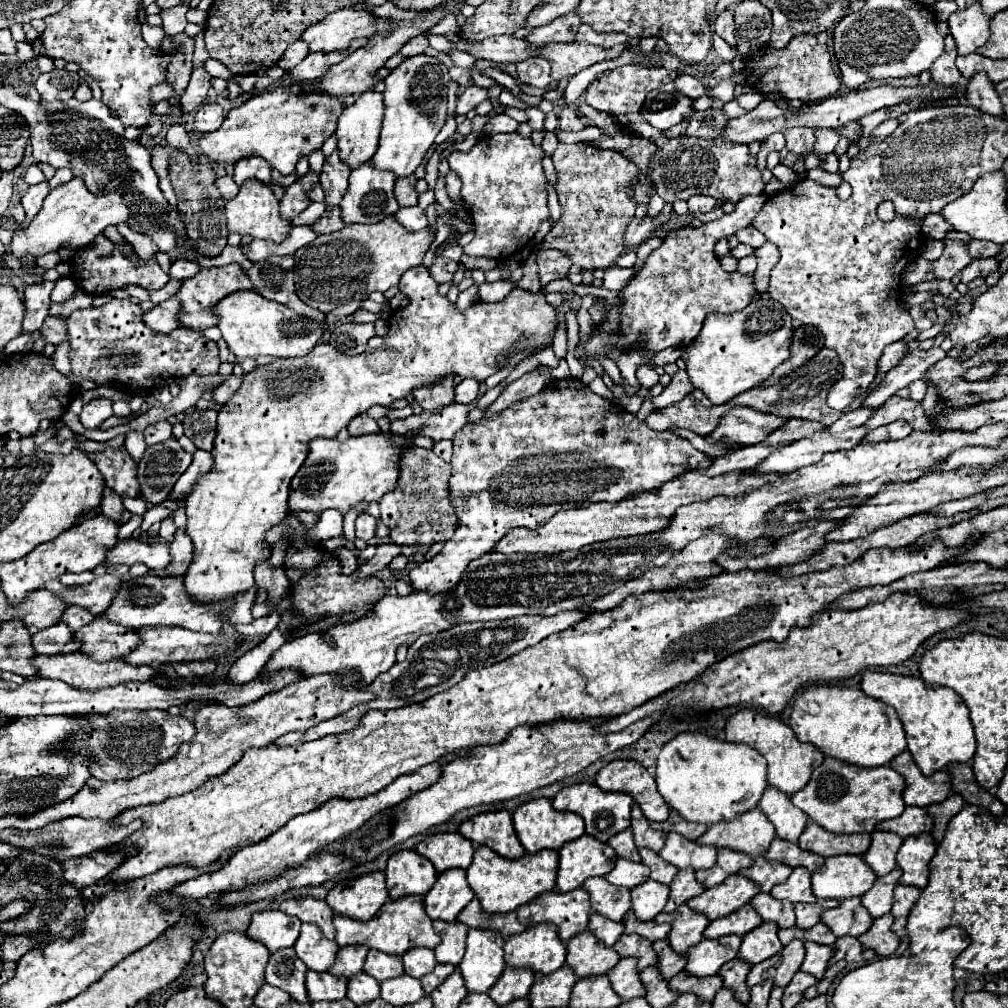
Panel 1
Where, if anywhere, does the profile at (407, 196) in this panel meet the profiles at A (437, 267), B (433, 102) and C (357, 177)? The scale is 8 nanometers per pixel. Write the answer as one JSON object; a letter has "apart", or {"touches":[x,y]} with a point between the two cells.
{"A":"apart","B":{"touches":[405,176]},"C":{"touches":[394,194]}}

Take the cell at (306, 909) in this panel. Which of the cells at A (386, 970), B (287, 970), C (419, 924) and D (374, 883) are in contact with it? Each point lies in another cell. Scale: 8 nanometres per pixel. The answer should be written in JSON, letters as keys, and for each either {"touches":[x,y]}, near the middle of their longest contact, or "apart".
{"A":"apart","B":"apart","C":{"touches":[334,927]},"D":{"touches":[329,906]}}

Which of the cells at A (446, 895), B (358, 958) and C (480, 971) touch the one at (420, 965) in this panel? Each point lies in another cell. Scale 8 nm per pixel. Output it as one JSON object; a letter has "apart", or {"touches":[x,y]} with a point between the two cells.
{"A":"apart","B":"apart","C":"apart"}

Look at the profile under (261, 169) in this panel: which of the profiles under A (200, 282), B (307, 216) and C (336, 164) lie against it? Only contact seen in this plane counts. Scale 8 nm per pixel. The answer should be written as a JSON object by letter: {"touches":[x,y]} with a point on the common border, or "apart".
{"A":"apart","B":"apart","C":"apart"}

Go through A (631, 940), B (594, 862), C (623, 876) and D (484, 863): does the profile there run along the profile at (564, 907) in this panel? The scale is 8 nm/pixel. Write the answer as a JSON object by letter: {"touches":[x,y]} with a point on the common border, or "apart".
{"A":"apart","B":{"touches":[568,891]},"C":"apart","D":{"touches":[535,897]}}

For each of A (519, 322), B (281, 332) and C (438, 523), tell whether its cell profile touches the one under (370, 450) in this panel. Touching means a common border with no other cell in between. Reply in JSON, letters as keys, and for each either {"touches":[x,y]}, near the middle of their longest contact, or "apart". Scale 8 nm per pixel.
{"A":{"touches":[302,465]},"B":"apart","C":{"touches":[398,476]}}

